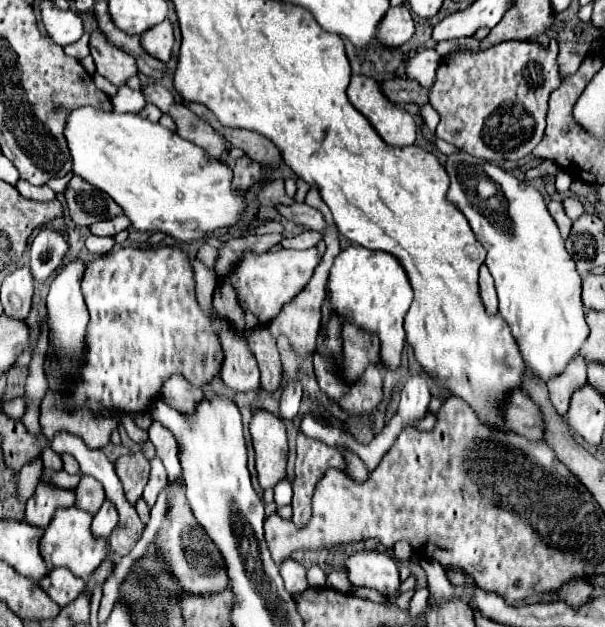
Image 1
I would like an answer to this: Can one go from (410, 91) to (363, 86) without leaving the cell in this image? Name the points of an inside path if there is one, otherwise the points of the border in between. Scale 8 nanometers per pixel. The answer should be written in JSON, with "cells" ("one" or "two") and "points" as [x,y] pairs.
{"cells":"two","points":[[378,81],[379,88],[382,90],[382,93],[392,103],[404,107]]}

